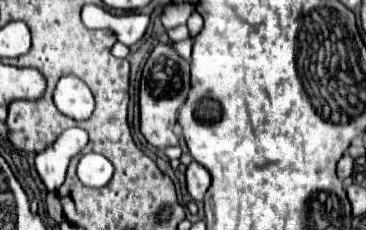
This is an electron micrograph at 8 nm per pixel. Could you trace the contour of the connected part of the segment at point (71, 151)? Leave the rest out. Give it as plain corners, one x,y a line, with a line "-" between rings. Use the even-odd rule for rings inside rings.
74,128
72,132
62,132
56,142
52,142
36,156
36,170
50,192
56,192
62,186
70,158
76,156
86,146
86,142
86,130

